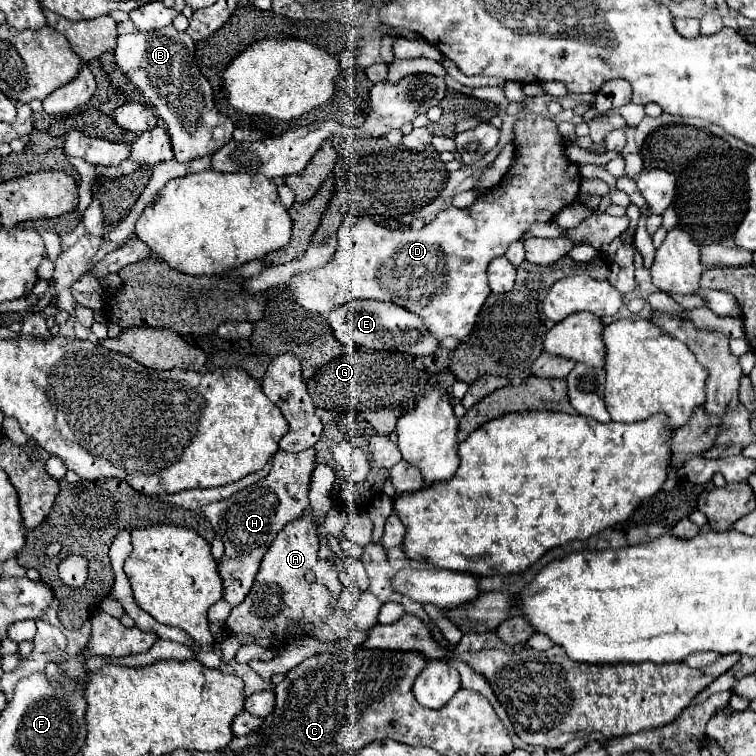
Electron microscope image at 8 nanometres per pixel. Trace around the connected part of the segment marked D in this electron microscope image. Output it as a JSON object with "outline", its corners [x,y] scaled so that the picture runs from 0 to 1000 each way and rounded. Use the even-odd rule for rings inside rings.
{"outline":[[[692,152],[681,163],[681,189],[689,197],[681,202],[681,213],[673,229],[663,237],[663,242],[644,253],[631,269],[618,276],[589,276],[560,303],[536,303],[517,306],[499,298],[488,287],[459,287],[446,306],[446,332],[435,348],[422,356],[393,361],[385,366],[372,382],[390,401],[409,401],[409,414],[435,417],[438,409],[456,403],[464,396],[499,396],[499,398],[520,398],[522,403],[533,403],[544,414],[554,414],[567,440],[586,451],[589,446],[602,446],[604,451],[615,451],[620,446],[631,414],[636,411],[642,396],[649,382],[644,377],[644,351],[652,340],[660,340],[671,332],[673,321],[684,319],[694,311],[694,303],[705,292],[729,292],[747,271],[755,271],[766,255],[766,218],[745,210],[745,189],[737,176],[737,165],[729,157],[716,152]]]}

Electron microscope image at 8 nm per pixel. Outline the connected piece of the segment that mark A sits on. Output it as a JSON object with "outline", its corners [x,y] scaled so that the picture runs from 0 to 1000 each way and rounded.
{"outline":[[[406,679],[372,700],[351,731],[324,795],[313,800],[298,821],[306,837],[332,840],[337,843],[337,853],[361,858],[372,858],[380,848],[393,843],[393,835],[385,835],[388,829],[396,829],[396,840],[422,848],[443,848],[464,840],[470,827],[462,811],[448,803],[451,771],[443,747],[433,739],[422,739],[417,700]]]}

